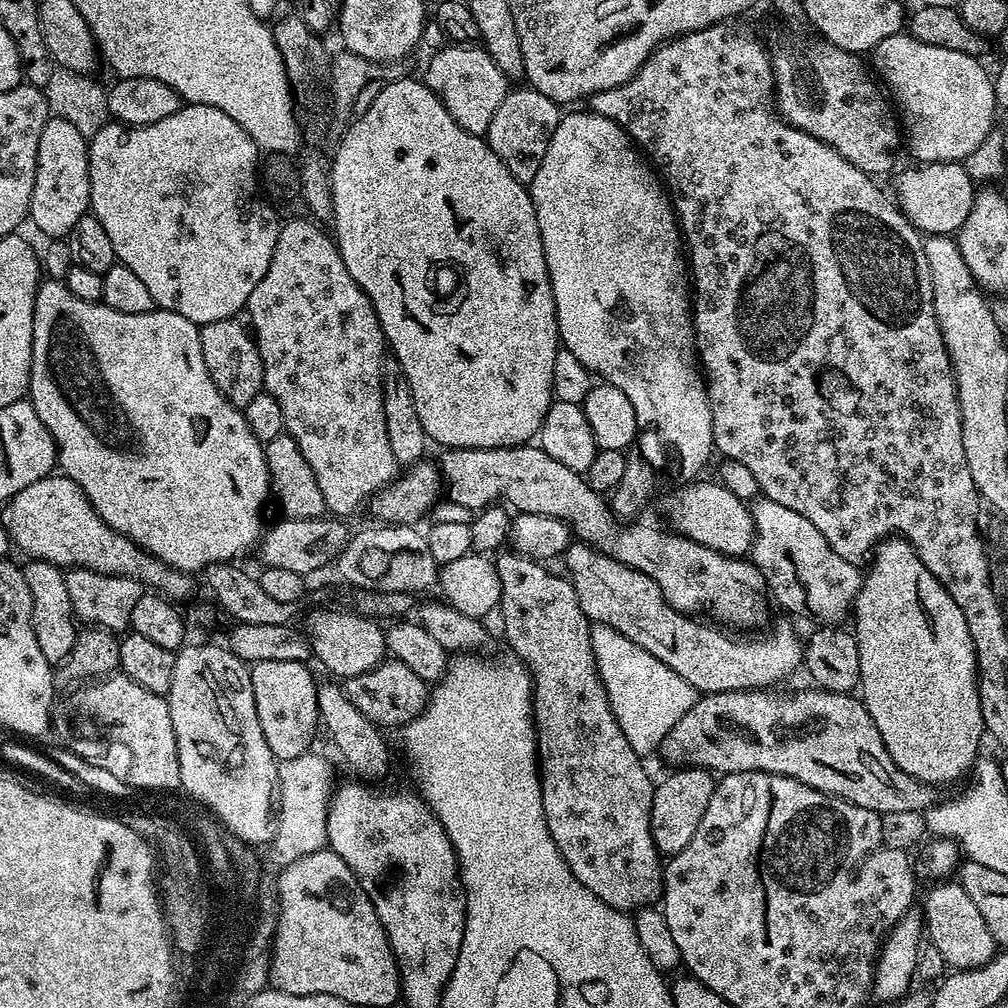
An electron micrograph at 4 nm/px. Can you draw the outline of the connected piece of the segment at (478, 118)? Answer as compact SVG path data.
M447 47L429 58L428 69L422 73L422 79L429 90L440 99L442 106L446 106L450 118L454 118L454 122L458 122L458 126L462 126L462 130L475 136L484 136L490 126L490 118L494 118L494 110L498 110L498 106L502 106L502 98L506 98L506 94L510 91L510 81L507 76L502 74L502 70L498 70L498 66L494 66L494 58L490 58L490 54L485 52L483 47Z

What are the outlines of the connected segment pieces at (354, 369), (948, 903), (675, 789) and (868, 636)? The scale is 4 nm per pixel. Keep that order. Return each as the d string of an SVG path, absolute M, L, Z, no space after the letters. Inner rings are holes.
M288 218L281 223L278 242L274 242L274 258L270 258L270 266L266 266L262 282L254 286L254 294L250 294L246 313L248 312L249 318L252 319L250 328L254 333L256 349L260 351L262 358L264 391L271 394L278 402L278 407L282 409L284 431L290 438L294 438L294 442L298 442L302 458L306 458L310 470L314 470L318 490L322 490L324 495L325 509L333 517L349 518L348 516L354 515L363 504L365 507L369 497L379 492L385 484L391 484L398 475L398 465L390 450L390 438L386 435L386 414L382 414L382 366L386 359L386 341L370 298L360 289L358 282L350 278L350 270L346 270L346 262L342 262L342 254L336 249L335 239L329 233L327 236L319 227L323 228L308 218Z
M936 882L924 900L922 920L926 925L926 936L945 958L947 967L952 970L977 968L990 962L998 951L998 946L986 930L986 922L978 906L970 899L970 894L962 890L959 882ZM952 883L952 884L948 884Z
M684 766L669 772L672 773L652 789L650 814L650 830L654 838L654 846L664 858L679 854L686 846L686 842L694 838L694 830L698 830L698 822L702 822L702 814L706 814L710 794L714 794L716 789L716 780L709 769Z
M893 534L881 540L872 553L871 561L862 576L860 592L856 596L854 620L855 616L854 635L858 642L858 666L860 667L858 696L864 701L870 718L874 718L874 726L878 726L878 734L882 734L882 742L886 746L890 758L894 758L894 762L900 770L906 770L906 774L910 774L924 784L933 786L952 784L955 780L962 779L964 775L965 779L981 755L980 739L985 739L986 733L982 722L982 710L978 702L976 651L974 642L970 638L970 626L966 626L966 614L962 614L958 602L954 602L954 598L950 598L950 594L944 589L942 582L938 582L938 578L934 578L934 574L930 574L930 570L926 570L916 549L907 540Z

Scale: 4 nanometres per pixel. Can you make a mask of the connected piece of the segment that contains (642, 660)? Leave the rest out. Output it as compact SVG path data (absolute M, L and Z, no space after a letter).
M592 628L592 653L614 718L622 734L626 734L626 742L641 754L655 753L662 738L670 732L670 726L674 726L674 722L694 706L698 699L696 689L682 678L682 674L674 674L666 662L658 662L650 650L642 650L638 642L630 642L630 638L613 628Z

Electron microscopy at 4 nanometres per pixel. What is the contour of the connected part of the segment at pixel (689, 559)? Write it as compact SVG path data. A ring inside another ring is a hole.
M529 442L515 448L444 448L441 453L438 467L442 484L446 489L446 496L458 507L469 508L472 514L476 514L495 505L499 496L505 496L509 500L507 503L513 509L516 507L517 513L546 514L550 518L558 518L568 525L577 541L591 544L596 551L613 556L618 562L634 570L645 572L647 576L654 578L654 582L658 582L658 590L662 590L666 602L670 602L670 606L674 606L679 612L686 612L697 618L707 618L732 630L752 630L755 624L763 622L769 604L765 596L766 585L763 574L756 569L751 559L727 556L718 550L710 550L698 542L688 540L675 531L659 532L648 524L628 522L625 523L628 524L625 528L619 528L609 501L592 489L581 473L570 470L570 466L562 466L562 462L550 458L550 454L546 454L546 450L542 450L535 443Z

